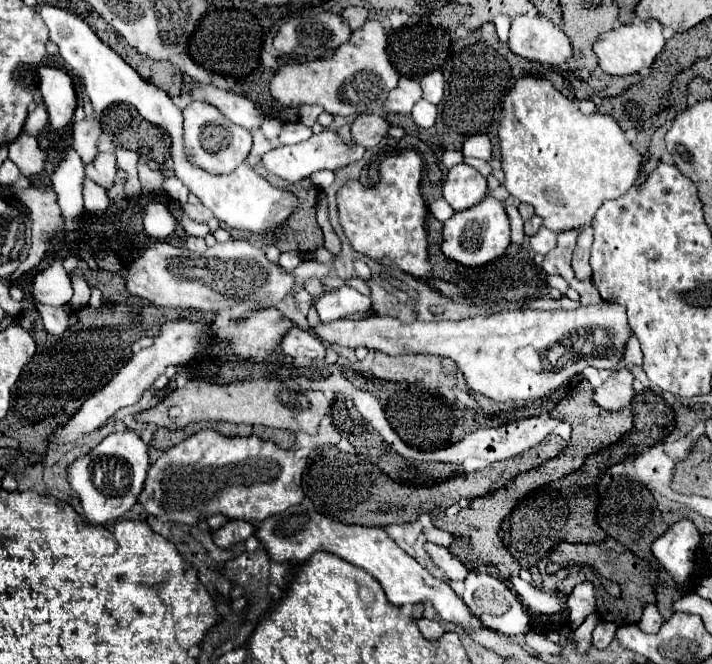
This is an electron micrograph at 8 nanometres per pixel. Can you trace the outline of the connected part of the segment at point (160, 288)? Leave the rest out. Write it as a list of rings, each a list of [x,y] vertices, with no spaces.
[[[232,239],[226,243],[216,243],[202,255],[170,243],[154,243],[126,269],[126,289],[140,299],[172,309],[230,313],[232,319],[246,317],[256,309],[272,307],[296,289],[296,279],[282,267],[270,263],[264,249],[248,241]]]

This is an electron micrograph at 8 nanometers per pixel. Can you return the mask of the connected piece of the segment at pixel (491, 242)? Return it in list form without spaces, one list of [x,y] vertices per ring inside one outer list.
[[[486,197],[486,201],[474,205],[474,209],[466,209],[462,213],[454,213],[444,223],[444,243],[442,253],[456,263],[466,267],[480,267],[490,263],[492,259],[504,255],[510,245],[510,225],[502,203],[494,197]]]

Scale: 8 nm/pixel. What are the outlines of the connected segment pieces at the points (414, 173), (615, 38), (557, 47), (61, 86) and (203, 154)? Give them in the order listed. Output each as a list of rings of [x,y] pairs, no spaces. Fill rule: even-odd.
[[[402,151],[400,155],[386,157],[380,165],[380,183],[374,189],[366,189],[358,179],[348,179],[336,193],[338,221],[348,237],[350,247],[356,253],[368,255],[368,259],[400,269],[416,279],[424,279],[436,287],[442,295],[452,299],[468,297],[458,285],[436,279],[428,261],[428,237],[426,217],[428,205],[420,193],[422,159],[416,151]]]
[[[654,19],[636,21],[632,25],[618,25],[612,31],[598,37],[594,43],[594,53],[598,55],[598,63],[608,75],[632,75],[642,68],[650,68],[656,55],[662,53],[666,41],[662,35],[662,25]]]
[[[540,15],[516,17],[512,21],[508,47],[520,57],[544,65],[562,65],[572,57],[572,45],[566,33]]]
[[[56,67],[38,69],[38,87],[48,109],[48,129],[60,131],[72,123],[76,109],[76,93],[72,77]]]
[[[192,101],[184,109],[184,141],[186,141],[186,153],[190,161],[202,165],[202,169],[212,173],[232,173],[240,163],[246,161],[252,149],[250,131],[234,125],[216,107],[202,101]]]

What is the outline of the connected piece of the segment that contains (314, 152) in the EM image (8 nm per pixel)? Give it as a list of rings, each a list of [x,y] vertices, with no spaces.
[[[324,129],[324,131],[312,135],[310,139],[302,141],[302,143],[282,145],[282,147],[276,147],[276,149],[268,151],[268,153],[262,157],[262,165],[264,165],[270,173],[274,173],[274,175],[278,175],[278,177],[282,177],[282,179],[286,179],[286,181],[290,181],[290,183],[298,183],[298,181],[302,181],[302,179],[306,179],[306,177],[310,177],[312,173],[322,171],[322,169],[330,169],[330,171],[344,169],[344,167],[348,167],[350,163],[360,161],[362,155],[364,155],[364,151],[366,151],[364,145],[346,143],[336,131]]]

